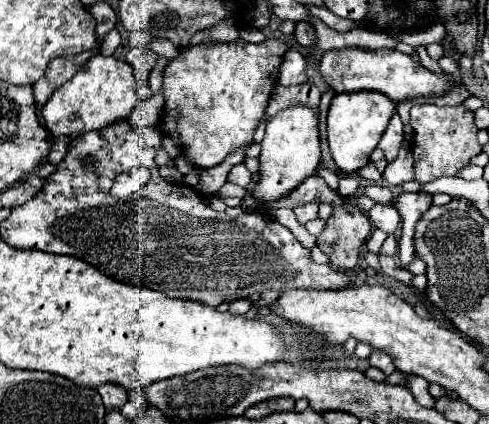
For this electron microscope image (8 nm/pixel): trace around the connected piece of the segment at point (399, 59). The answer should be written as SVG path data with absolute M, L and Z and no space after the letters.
M341 48L341 50L327 50L319 62L319 72L327 80L327 84L335 92L359 92L359 90L377 90L389 96L393 102L401 102L403 98L415 98L415 96L431 96L431 94L443 94L451 90L453 86L449 80L453 80L449 74L437 76L435 72L415 64L411 56L379 48Z

